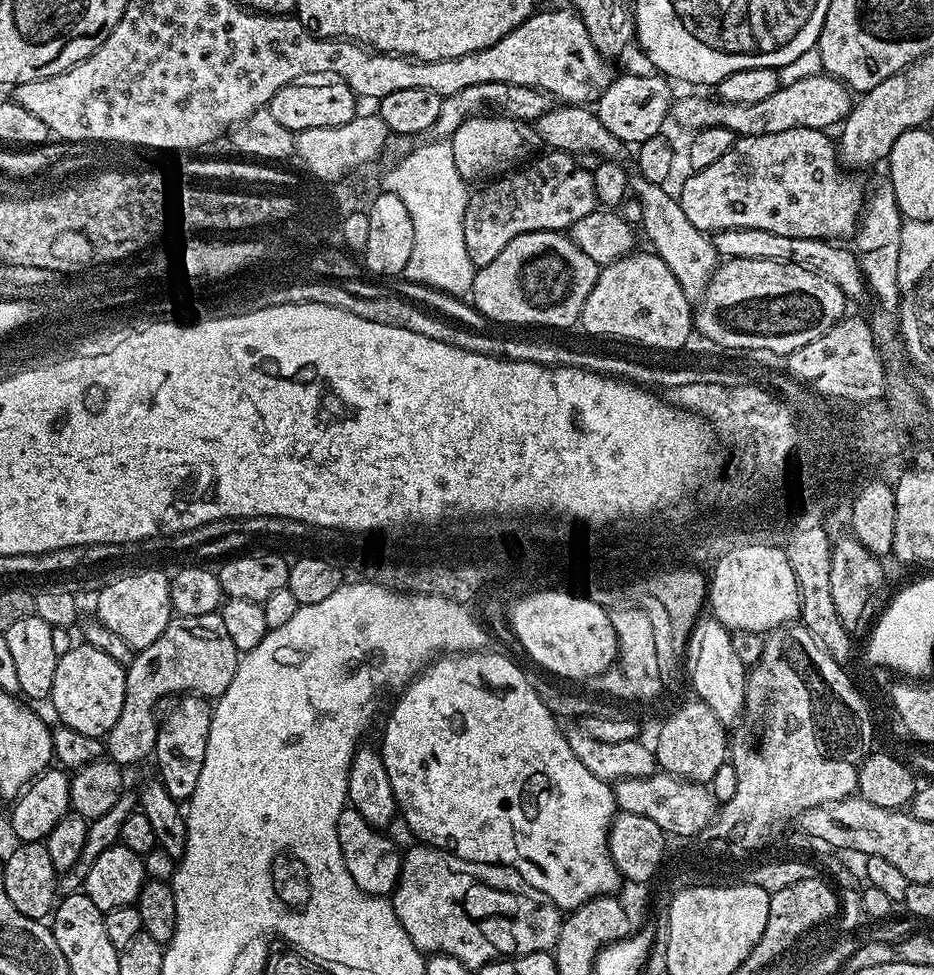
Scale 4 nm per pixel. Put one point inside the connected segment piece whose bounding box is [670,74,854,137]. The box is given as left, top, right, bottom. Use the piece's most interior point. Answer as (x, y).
(820, 102)

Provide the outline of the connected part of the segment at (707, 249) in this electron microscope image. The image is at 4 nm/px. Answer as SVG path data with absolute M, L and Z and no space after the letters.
M637 175L631 179L630 188L633 195L642 202L643 222L640 228L643 237L645 234L653 252L669 266L686 298L691 301L699 299L720 263L719 252L713 246L711 237L690 222L690 218L683 213L679 200L671 198L661 184L652 183L642 175Z

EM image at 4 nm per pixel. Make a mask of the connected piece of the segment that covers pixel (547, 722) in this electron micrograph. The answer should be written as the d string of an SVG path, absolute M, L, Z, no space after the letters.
M461 652L444 654L432 661L427 669L420 673L403 692L395 697L396 705L388 716L388 725L384 728L384 748L382 755L386 774L390 774L390 786L394 786L394 798L399 815L404 816L415 839L422 844L429 844L441 852L451 854L457 861L469 860L472 864L505 864L513 868L533 893L539 894L547 903L556 905L561 910L571 910L582 906L595 896L610 896L622 884L622 877L611 857L608 845L608 832L612 820L618 811L616 793L613 785L607 780L598 778L578 762L565 729L560 729L561 721L553 716L552 711L534 694L534 686L529 673L524 673L514 661L500 652Z

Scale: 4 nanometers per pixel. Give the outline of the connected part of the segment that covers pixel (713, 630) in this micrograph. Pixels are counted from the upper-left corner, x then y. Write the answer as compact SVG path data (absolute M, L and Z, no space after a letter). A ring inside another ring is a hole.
M700 618L693 627L690 641L690 682L695 699L704 700L725 726L732 726L743 717L744 695L748 672L742 658L734 650L732 632L715 618Z

